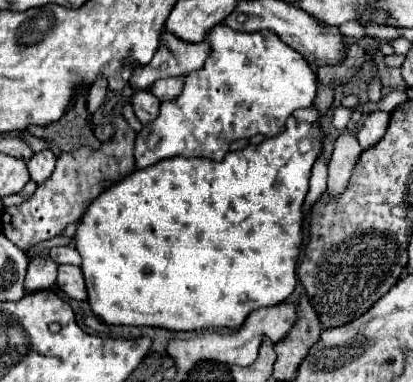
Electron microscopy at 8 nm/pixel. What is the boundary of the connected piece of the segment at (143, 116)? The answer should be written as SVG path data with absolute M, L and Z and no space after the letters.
M139 91L139 93L135 93L131 97L131 105L133 105L133 111L135 111L137 119L141 121L141 125L147 125L149 121L155 121L157 119L161 101L153 93Z

